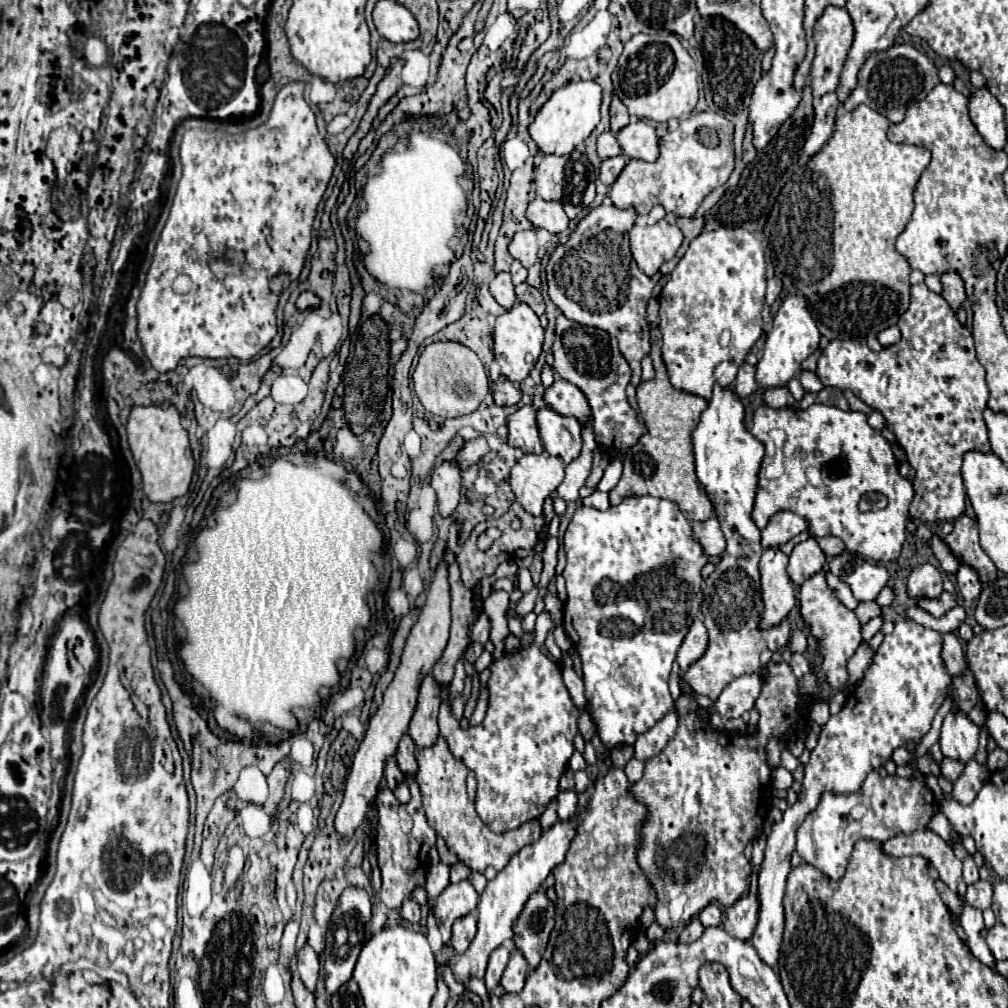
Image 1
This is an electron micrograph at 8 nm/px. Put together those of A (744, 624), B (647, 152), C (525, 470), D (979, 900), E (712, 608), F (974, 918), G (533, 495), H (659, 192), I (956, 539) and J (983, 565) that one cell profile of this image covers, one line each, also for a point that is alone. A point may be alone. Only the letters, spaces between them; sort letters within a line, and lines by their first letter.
A E
B
C G
D
F
H
I J

